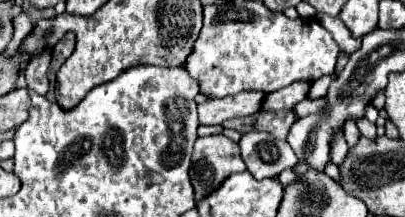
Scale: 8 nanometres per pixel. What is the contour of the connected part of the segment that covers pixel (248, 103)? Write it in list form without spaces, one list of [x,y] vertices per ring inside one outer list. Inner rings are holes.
[[[241,92],[237,96],[225,96],[221,100],[207,100],[199,104],[199,124],[223,124],[229,118],[249,116],[261,108],[263,92]]]

